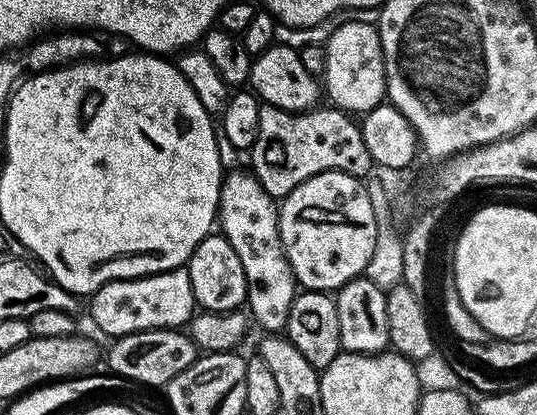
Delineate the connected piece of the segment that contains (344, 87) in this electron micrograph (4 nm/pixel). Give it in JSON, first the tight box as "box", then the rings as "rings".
{"box":[321,20,387,114],"rings":[[[351,20],[343,24],[328,40],[327,66],[321,80],[325,85],[325,96],[347,112],[365,114],[378,104],[384,103],[387,94],[387,70],[383,62],[383,47],[379,41],[379,30],[374,23]]]}

